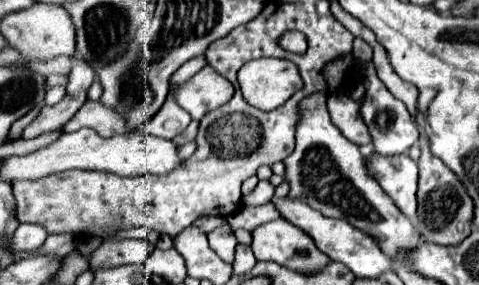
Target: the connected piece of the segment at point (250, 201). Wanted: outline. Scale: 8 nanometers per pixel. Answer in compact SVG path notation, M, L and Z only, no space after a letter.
M269 180L259 181L253 192L243 198L243 203L251 207L266 204L271 200L274 192L275 188Z

